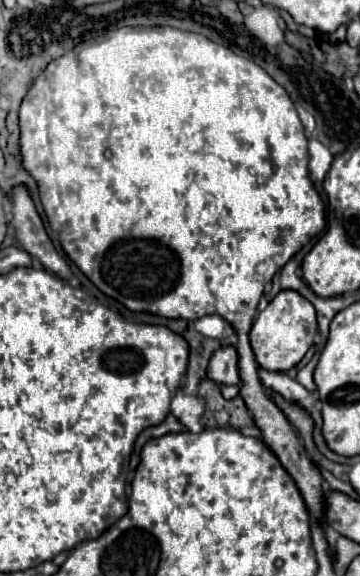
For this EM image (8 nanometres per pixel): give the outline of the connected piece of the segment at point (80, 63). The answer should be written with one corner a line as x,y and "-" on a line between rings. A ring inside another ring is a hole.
168,26
121,27
120,29
110,29
110,31
102,33
102,35
96,37
96,39
82,41
82,43
78,43
72,51
68,51
68,55
62,55
60,59
54,59
54,61
42,71
42,75
34,81
34,85
28,89
26,97
22,99
18,125
20,125
22,167
34,177
34,181
36,181
36,185
38,185
40,203
42,203
42,209
44,209
48,221
50,221
50,229
54,229
54,231
58,233
58,241
60,241
62,249
66,251
66,255
74,261
74,265
76,265
76,267
78,267
78,269
80,269
80,271
82,271
82,273
104,293
104,295
108,295
108,297
120,301
120,303
122,303
126,309
130,309
130,311
146,311
146,313
160,315
160,317
166,317
166,319
186,319
186,321
196,321
196,319
200,319
200,317
204,317
204,315
216,313
216,315
224,317
224,319
234,327
234,331
236,331
236,335
238,335
238,371
240,371
240,381
242,381
242,383
240,383
240,395
242,395
246,407
250,409
250,413
252,413
252,417
254,417
254,423
256,423
258,429
262,431
262,439
264,439
266,447
280,459
282,467
284,467
284,469
290,473
290,477
296,481
296,485
298,485
298,489
300,489
300,493
302,493
302,497
304,497
304,501
306,501
306,505
308,505
312,517
314,517
314,519
322,519
322,513
324,513
322,475
320,475
318,467
316,467
316,465
310,461
310,457
306,455
306,449
304,449
304,445
302,445
300,439
298,439
298,431
290,425
290,421
286,419
286,415
274,405
274,401
268,397
266,389
262,387
260,377
258,377
258,365
256,365
256,361
254,361
254,353
252,353
252,347
250,347
250,341
248,341
248,333
250,333
250,327
252,327
252,321
254,321
256,307
258,307
258,301
260,301
260,297
262,297
264,285
274,277
276,271
280,271
280,269
288,263
288,259
290,259
294,253
298,253
310,239
314,239
314,237
324,229
324,225
327,225
327,221
324,221
325,208
324,205
322,205
322,199
320,199
320,195
316,193
316,189
314,189
314,185
312,185
312,181
310,181
310,177
308,177
308,139
306,139
306,135
304,135
304,127
302,127
302,123
300,123
300,119
298,119
298,113
296,113
296,109
294,109
294,103
290,101
290,97
288,97
288,93
284,91
284,87
280,87
260,65
256,65
256,63
252,63
252,61
248,61
248,59
244,59
244,57
232,53
230,49
226,49
226,47
222,47
222,45
216,45
214,41
206,39
204,35
188,33
188,31
180,31
180,29
172,29
172,27
-
106,151
110,151
110,157
104,155

